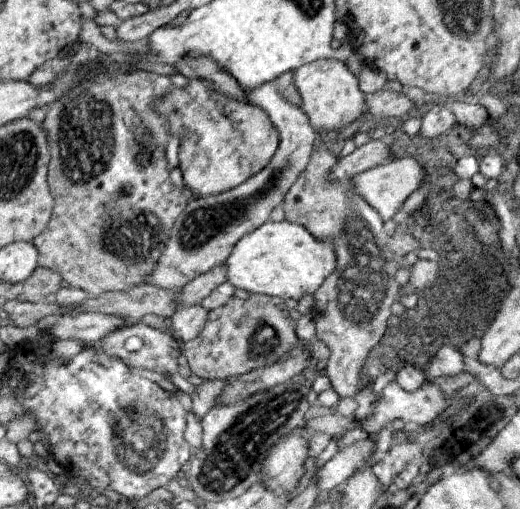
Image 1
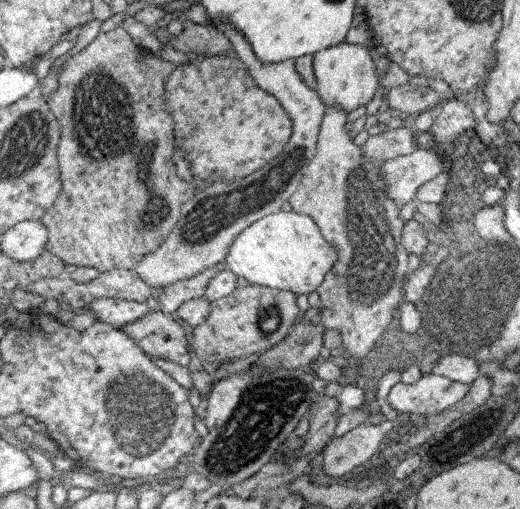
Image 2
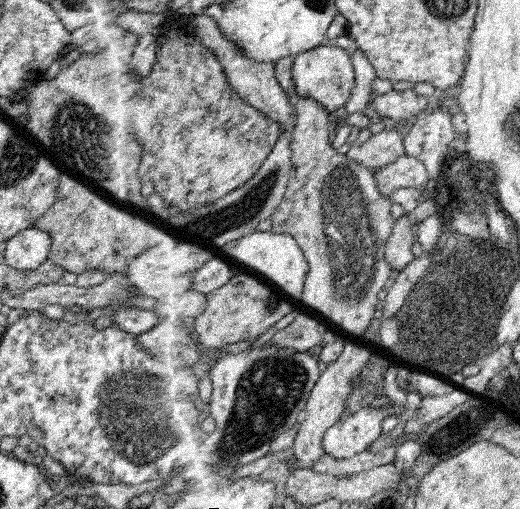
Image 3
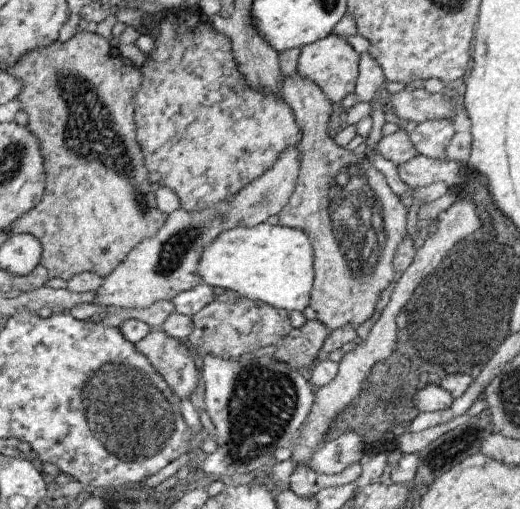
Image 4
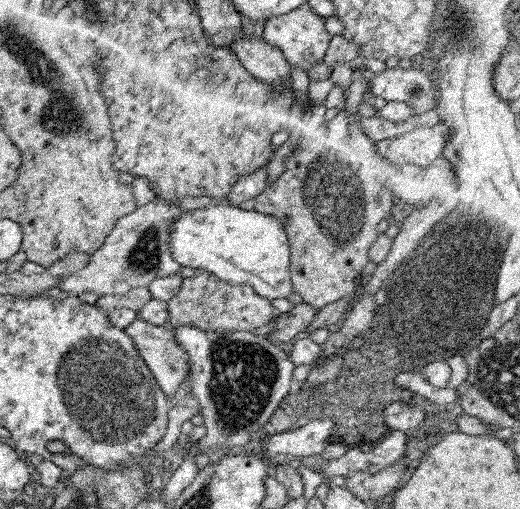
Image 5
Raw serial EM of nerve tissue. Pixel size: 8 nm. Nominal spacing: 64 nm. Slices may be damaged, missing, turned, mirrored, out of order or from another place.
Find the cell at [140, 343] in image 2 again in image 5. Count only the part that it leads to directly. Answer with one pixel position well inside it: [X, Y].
[164, 356]

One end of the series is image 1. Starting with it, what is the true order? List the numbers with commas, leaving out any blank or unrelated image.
1, 2, 3, 4, 5

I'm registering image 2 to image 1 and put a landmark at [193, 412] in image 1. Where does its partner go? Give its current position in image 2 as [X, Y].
[198, 400]

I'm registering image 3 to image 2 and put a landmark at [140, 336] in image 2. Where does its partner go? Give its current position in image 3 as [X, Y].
[143, 344]

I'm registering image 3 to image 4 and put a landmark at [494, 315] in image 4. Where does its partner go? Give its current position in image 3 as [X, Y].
[486, 318]

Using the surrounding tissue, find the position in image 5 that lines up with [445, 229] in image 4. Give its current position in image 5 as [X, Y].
[424, 211]

